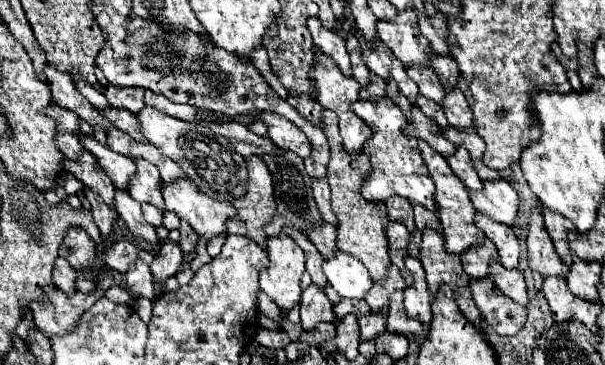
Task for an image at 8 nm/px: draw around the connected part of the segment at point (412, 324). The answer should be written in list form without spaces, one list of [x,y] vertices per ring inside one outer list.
[[[395,291],[389,299],[389,315],[387,315],[387,331],[399,335],[417,335],[423,333],[423,325],[415,319],[409,319],[403,309],[403,291]]]

